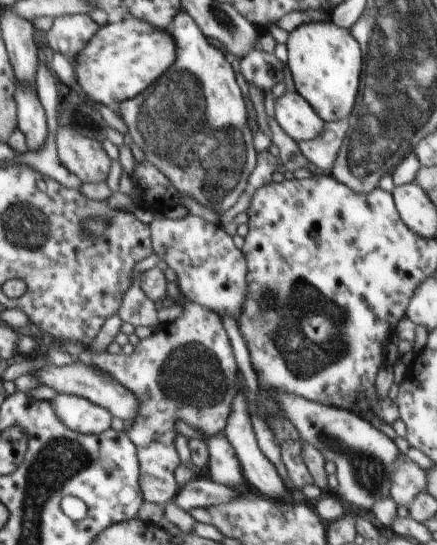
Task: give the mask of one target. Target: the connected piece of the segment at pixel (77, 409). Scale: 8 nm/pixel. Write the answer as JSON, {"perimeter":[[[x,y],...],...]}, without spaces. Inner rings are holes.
{"perimeter":[[[56,394],[50,401],[62,423],[83,434],[101,434],[110,428],[112,412],[89,399],[72,394]]]}

